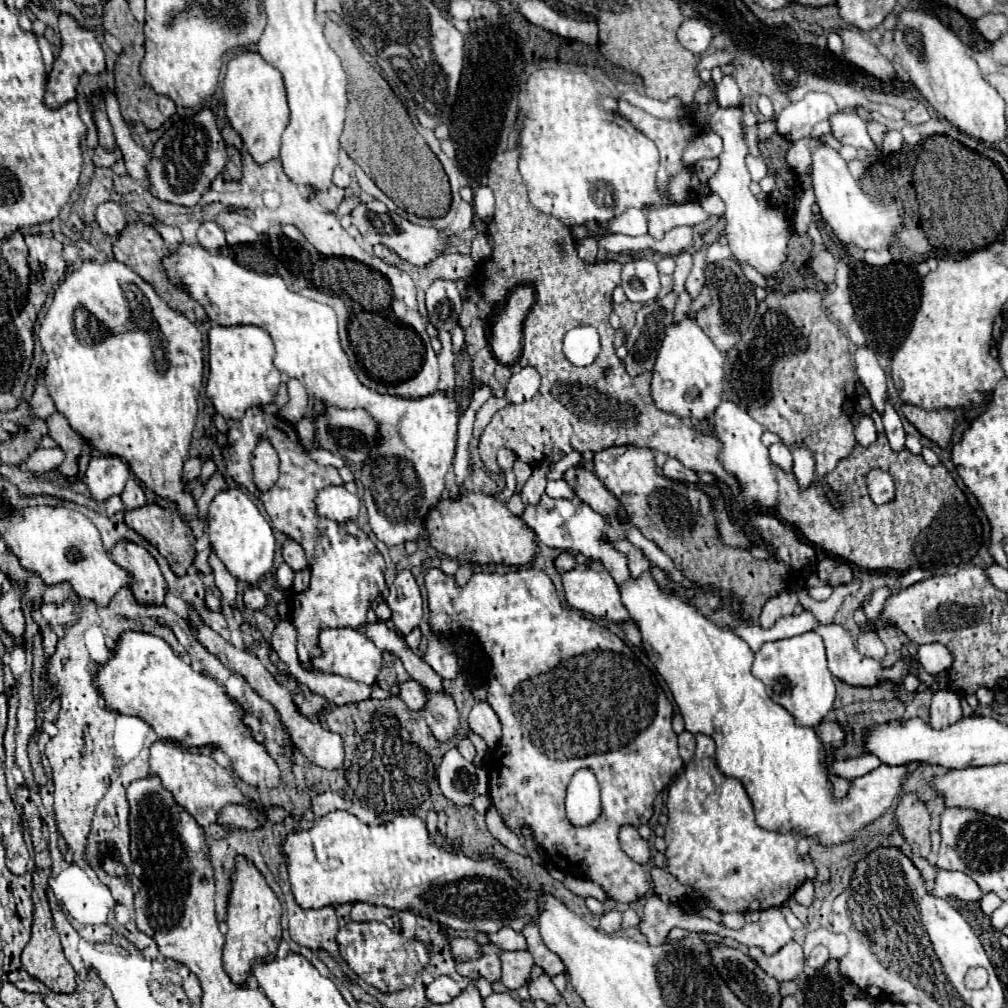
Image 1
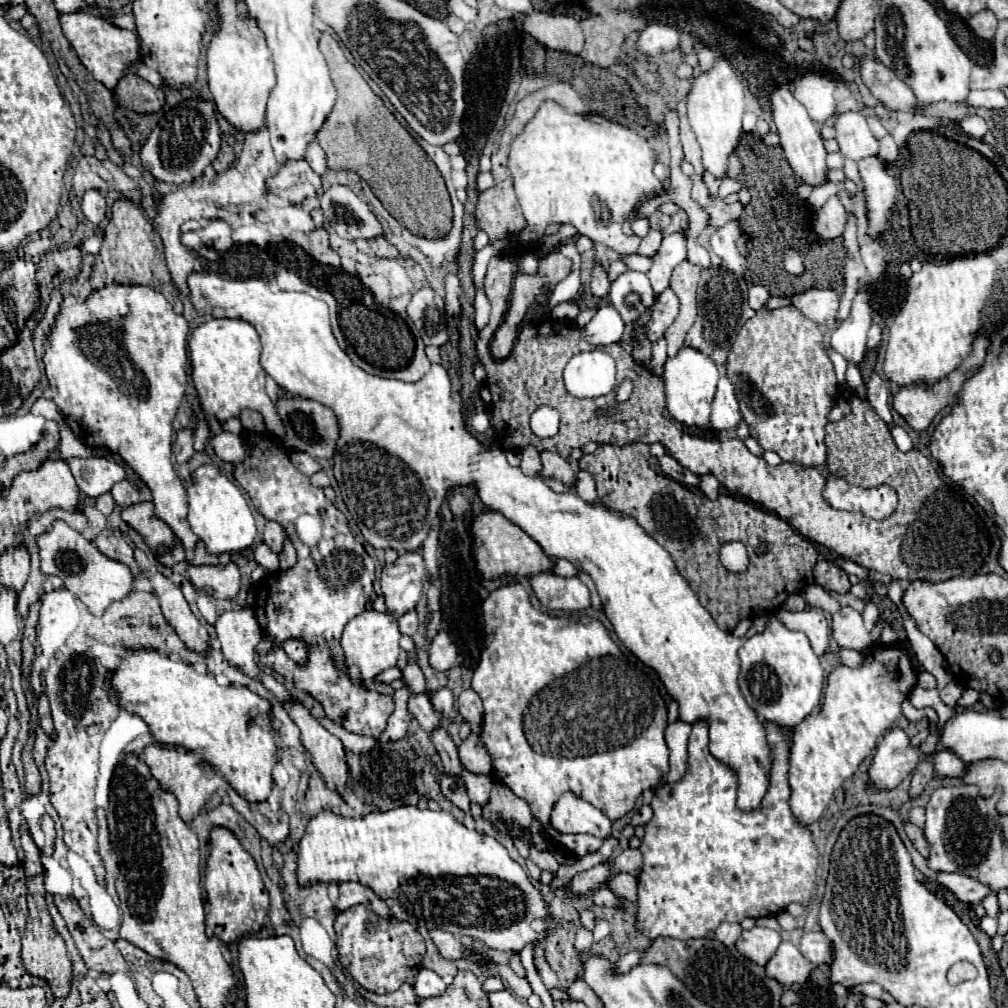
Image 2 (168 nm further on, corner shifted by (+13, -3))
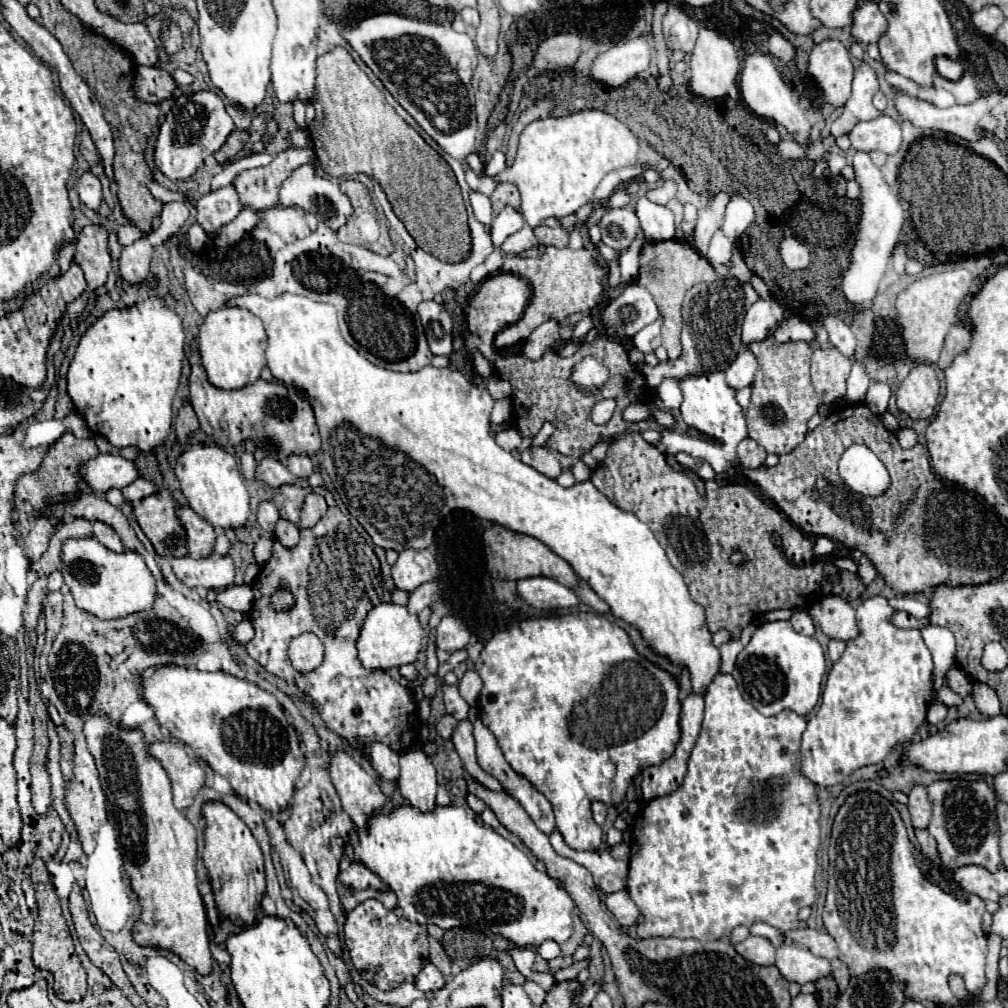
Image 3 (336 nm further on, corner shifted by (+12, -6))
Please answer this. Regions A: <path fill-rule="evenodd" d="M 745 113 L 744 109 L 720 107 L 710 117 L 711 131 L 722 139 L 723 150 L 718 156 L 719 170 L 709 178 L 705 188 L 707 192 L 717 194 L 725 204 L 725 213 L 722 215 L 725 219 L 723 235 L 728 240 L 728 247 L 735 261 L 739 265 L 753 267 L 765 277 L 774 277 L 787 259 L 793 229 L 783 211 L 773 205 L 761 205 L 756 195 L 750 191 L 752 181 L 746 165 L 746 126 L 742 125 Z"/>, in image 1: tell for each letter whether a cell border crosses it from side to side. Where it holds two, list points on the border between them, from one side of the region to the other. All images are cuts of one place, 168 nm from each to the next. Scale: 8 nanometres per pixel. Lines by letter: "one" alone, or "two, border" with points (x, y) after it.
A: one

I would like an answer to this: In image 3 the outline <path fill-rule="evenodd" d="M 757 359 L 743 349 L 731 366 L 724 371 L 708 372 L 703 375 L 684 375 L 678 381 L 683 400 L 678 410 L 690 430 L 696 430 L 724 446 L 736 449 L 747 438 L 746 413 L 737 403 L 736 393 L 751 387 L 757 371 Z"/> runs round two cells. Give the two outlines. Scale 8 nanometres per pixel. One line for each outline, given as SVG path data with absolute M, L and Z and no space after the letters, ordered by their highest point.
M743 349L731 366L724 370L726 384L736 392L751 387L757 371L757 365L758 362L755 359L755 355Z
M724 371L708 372L703 375L684 375L678 381L683 400L678 410L690 430L696 430L724 446L736 449L747 438L746 413L736 399L736 391L726 384Z

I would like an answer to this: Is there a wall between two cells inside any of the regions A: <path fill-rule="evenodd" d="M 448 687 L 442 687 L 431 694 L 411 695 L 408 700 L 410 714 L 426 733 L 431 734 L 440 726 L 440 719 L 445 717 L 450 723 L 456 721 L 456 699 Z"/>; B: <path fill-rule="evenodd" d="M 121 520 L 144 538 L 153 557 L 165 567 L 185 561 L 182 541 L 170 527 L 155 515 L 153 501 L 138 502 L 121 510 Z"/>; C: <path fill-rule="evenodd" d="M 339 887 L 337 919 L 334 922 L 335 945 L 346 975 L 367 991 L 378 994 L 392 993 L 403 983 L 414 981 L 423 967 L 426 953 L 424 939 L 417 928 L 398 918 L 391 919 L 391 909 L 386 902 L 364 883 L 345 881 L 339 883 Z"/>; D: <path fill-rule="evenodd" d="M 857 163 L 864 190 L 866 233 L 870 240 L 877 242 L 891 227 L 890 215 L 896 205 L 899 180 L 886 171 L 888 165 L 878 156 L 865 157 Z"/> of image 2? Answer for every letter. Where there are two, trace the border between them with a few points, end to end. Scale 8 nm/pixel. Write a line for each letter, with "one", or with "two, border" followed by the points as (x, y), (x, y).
A: two, border (430, 694), (431, 706), (441, 716)
B: one
C: two, border (338, 911), (360, 903), (365, 904), (382, 917), (390, 918)
D: one

